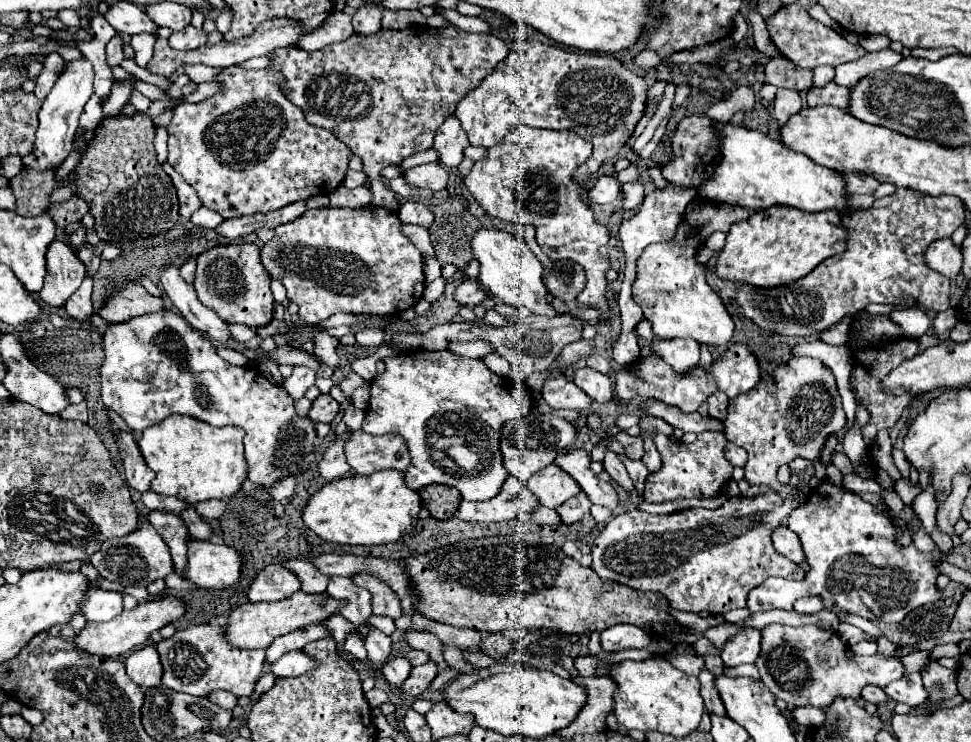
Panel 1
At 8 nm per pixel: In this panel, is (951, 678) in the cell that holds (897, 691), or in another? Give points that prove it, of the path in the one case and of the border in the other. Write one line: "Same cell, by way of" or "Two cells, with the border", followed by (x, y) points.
Two cells, with the border (921, 673), (924, 688), (927, 690), (928, 693), (928, 699)

